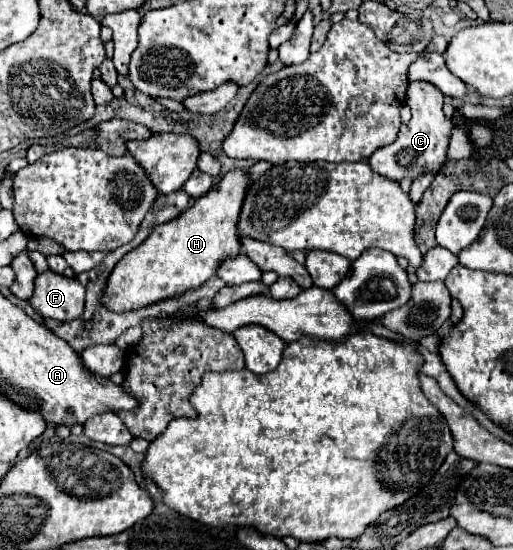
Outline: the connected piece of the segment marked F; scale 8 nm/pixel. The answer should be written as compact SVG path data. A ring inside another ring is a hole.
M44 271L34 279L34 297L30 305L44 319L72 321L84 311L84 287L76 277L62 277L54 271Z

